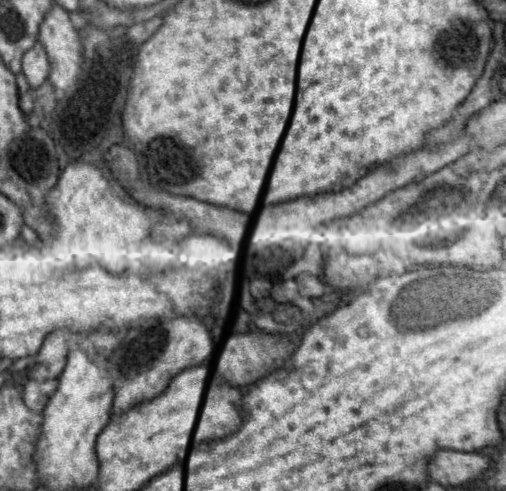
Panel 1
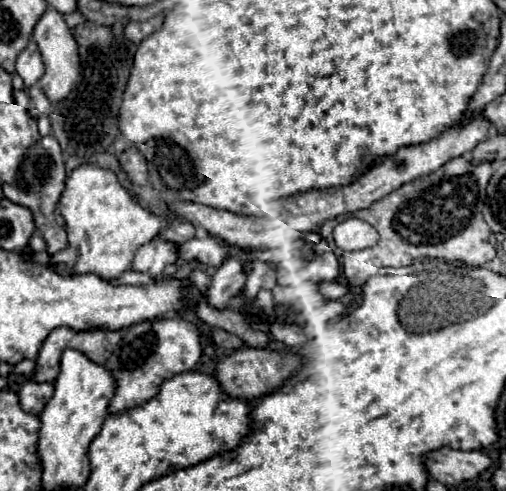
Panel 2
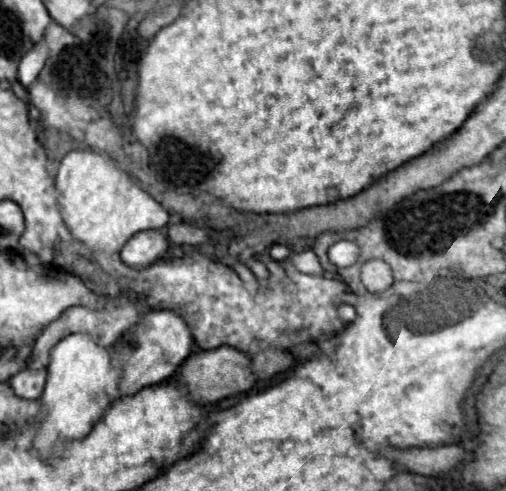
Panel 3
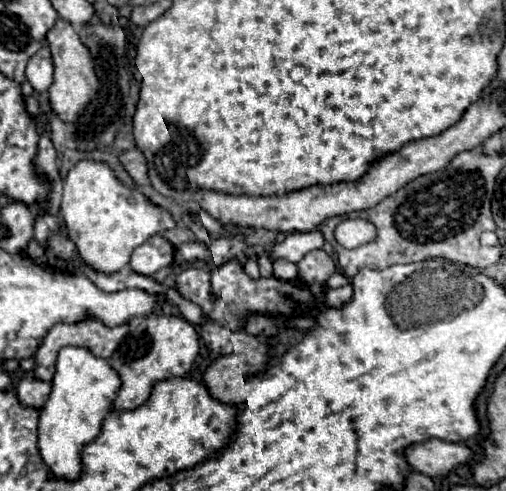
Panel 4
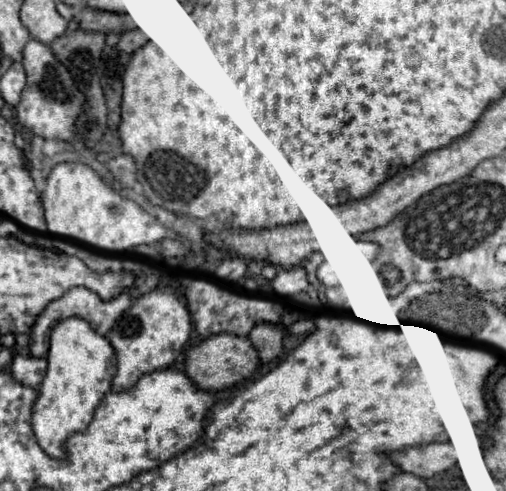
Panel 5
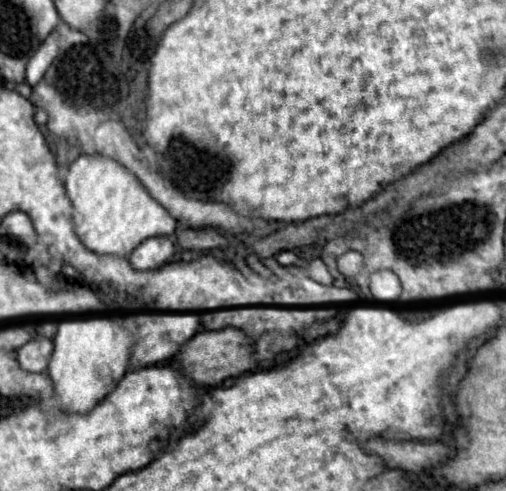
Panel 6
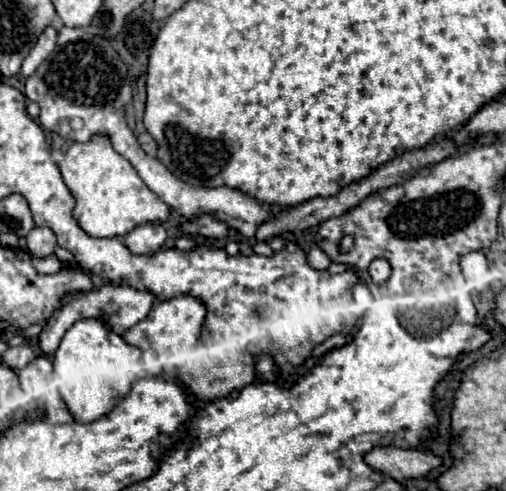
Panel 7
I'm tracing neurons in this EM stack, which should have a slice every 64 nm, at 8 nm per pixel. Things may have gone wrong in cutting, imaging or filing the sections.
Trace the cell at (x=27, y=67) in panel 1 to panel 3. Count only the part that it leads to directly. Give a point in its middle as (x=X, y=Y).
(x=31, y=67)

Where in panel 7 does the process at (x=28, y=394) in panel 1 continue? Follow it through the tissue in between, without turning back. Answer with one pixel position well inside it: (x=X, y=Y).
(x=37, y=378)

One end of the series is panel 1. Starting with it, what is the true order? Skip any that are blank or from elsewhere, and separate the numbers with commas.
1, 2, 4, 5, 3, 6, 7

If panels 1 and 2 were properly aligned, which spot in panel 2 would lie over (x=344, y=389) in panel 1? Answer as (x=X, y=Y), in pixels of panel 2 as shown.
(x=352, y=389)

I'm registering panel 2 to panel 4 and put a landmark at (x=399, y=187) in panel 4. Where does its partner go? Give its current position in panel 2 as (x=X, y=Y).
(x=395, y=189)

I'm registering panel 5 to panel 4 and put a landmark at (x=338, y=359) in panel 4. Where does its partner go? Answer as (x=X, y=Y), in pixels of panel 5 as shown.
(x=335, y=359)

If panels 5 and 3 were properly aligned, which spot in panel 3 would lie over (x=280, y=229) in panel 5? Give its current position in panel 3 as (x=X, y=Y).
(x=287, y=213)

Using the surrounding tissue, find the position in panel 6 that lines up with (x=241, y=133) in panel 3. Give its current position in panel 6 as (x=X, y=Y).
(x=248, y=137)

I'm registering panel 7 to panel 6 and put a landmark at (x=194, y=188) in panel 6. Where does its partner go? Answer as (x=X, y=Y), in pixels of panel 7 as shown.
(x=188, y=174)

